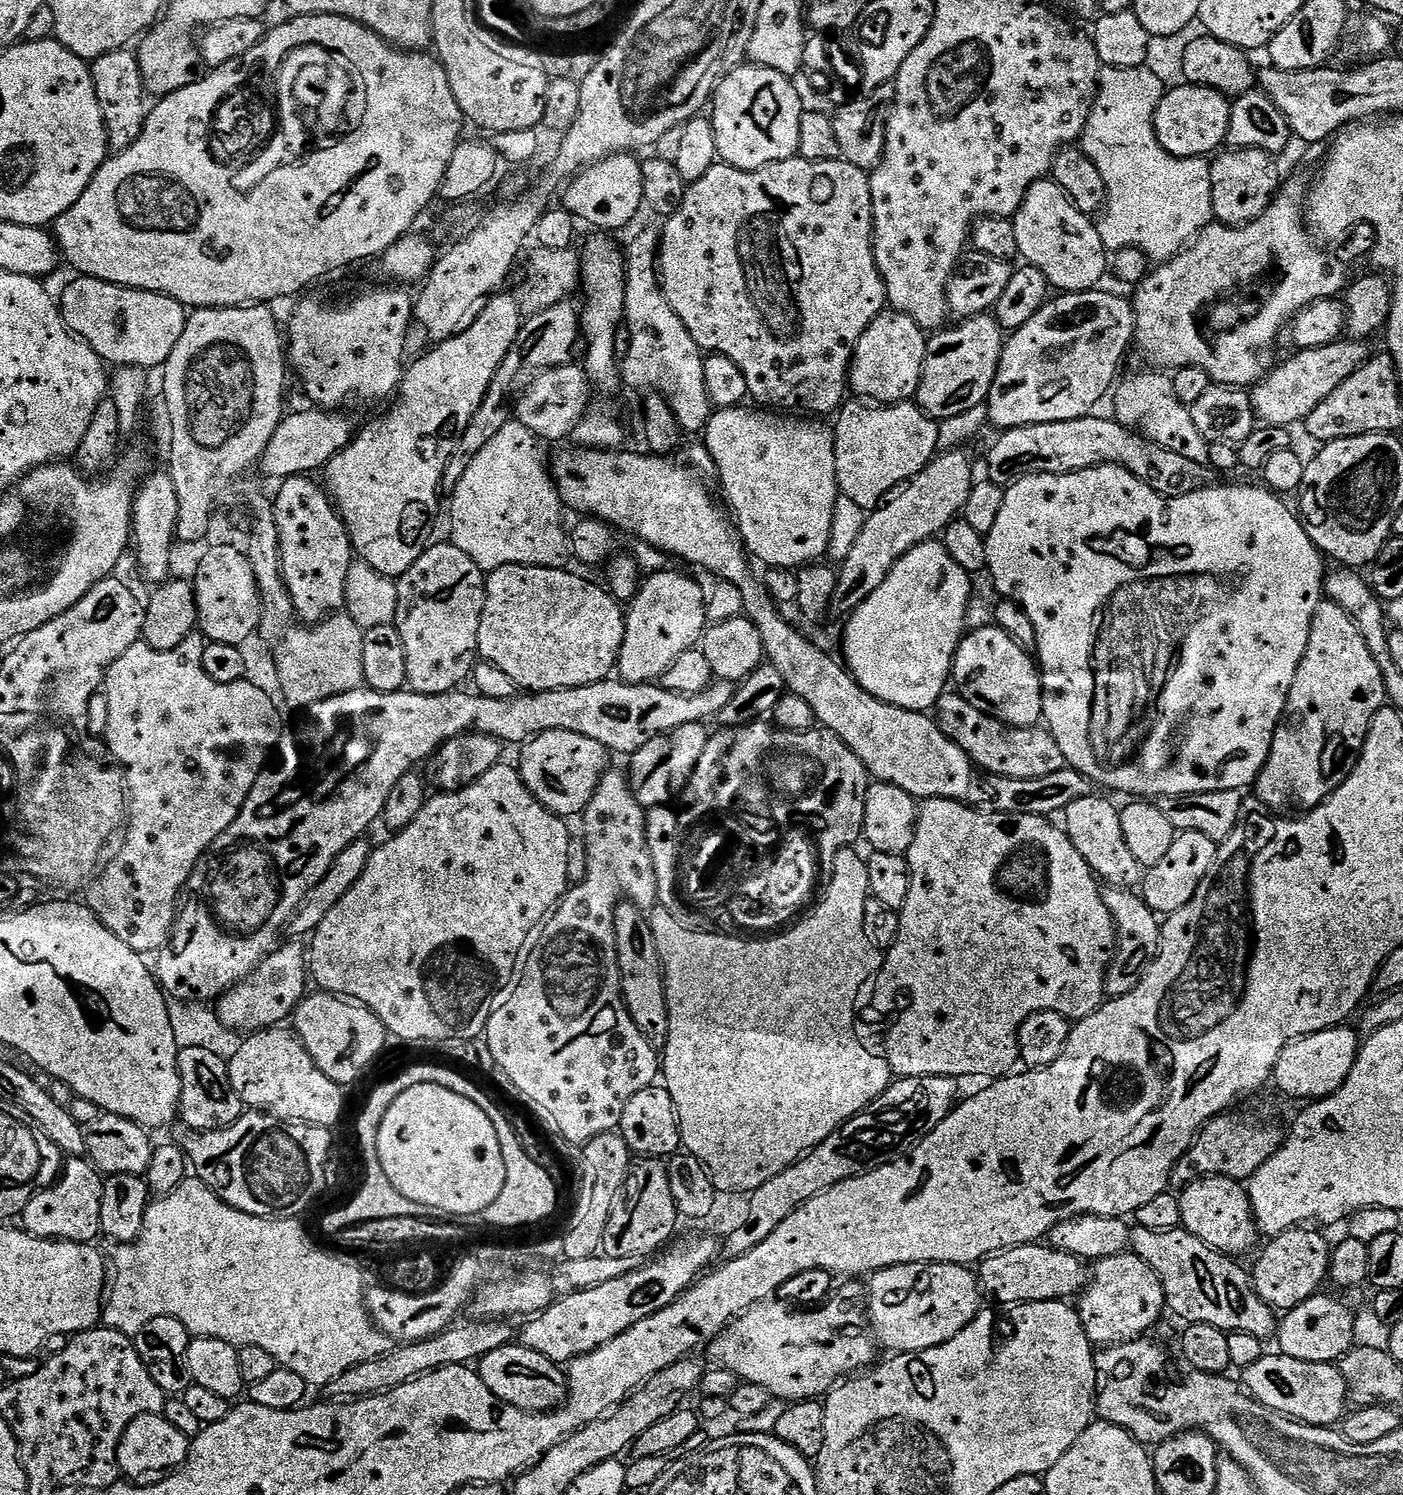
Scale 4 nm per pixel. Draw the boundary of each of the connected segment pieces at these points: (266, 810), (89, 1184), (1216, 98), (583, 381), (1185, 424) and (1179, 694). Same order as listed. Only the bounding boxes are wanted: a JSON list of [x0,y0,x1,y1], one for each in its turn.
[[154,678,734,1002],[23,1159,105,1244],[1154,82,1232,160],[514,363,594,441],[1112,370,1210,465],[986,464,1326,798]]

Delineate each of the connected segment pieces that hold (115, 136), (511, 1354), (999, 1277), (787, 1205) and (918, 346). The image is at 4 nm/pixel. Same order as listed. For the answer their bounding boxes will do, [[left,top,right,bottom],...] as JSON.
[[90,48,150,153],[478,1342,568,1412],[978,1242,1089,1306],[723,1076,961,1261],[848,310,928,404]]

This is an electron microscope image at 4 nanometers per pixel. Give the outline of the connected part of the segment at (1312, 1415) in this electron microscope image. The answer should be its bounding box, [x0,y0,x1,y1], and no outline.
[1242,1354,1350,1428]

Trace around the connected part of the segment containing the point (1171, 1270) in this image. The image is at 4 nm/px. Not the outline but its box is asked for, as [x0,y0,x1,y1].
[1130,1226,1278,1342]

